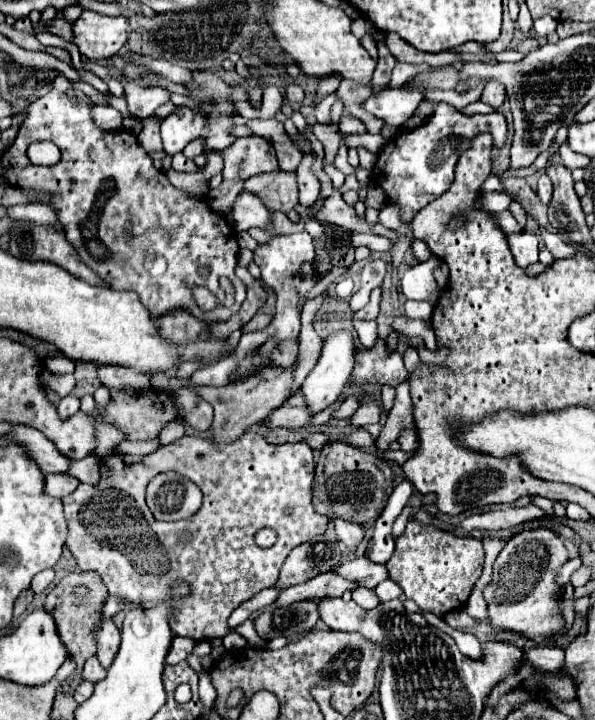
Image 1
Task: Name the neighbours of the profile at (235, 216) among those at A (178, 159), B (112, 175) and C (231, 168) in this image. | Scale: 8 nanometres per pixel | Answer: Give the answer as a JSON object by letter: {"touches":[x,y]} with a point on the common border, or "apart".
{"A":"apart","B":{"touches":[229,224]},"C":{"touches":[233,202]}}

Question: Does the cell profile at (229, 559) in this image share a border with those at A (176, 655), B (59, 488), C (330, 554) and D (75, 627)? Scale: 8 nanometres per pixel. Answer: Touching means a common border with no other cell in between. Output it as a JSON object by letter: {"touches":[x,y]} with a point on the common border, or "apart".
{"A":{"touches":[187,637]},"B":{"touches":[71,492]},"C":{"touches":[290,552]},"D":{"touches":[98,576]}}

